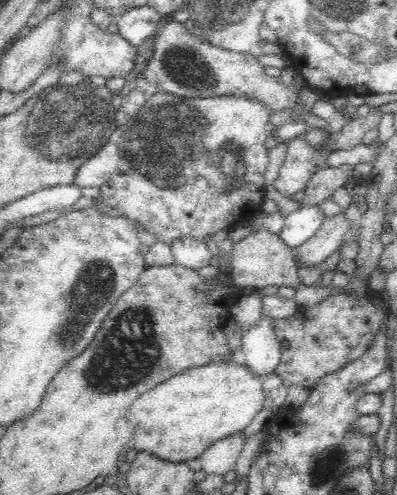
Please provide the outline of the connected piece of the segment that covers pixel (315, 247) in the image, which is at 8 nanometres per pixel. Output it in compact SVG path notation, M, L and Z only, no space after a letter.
M343 212L326 217L322 226L304 244L294 247L295 259L308 267L318 267L344 242L352 230L353 222L346 219Z

